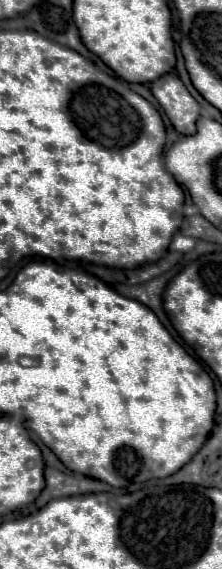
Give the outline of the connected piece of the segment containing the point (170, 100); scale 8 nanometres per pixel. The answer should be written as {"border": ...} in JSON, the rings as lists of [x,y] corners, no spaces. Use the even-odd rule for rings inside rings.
{"border":[[[167,73],[151,83],[151,93],[169,115],[173,127],[183,135],[195,133],[195,121],[199,117],[199,103],[187,91],[183,81],[175,73]]]}

